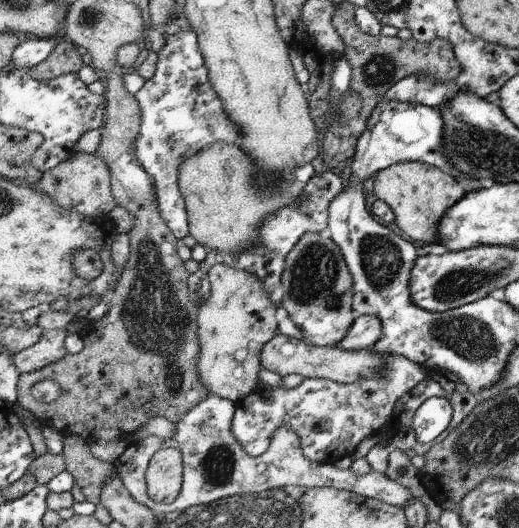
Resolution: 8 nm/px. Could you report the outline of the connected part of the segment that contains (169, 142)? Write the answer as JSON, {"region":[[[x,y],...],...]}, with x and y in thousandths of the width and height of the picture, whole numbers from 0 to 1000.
{"region":[[[368,57],[326,66],[320,72],[318,85],[304,98],[306,114],[303,116],[299,142],[281,153],[258,180],[272,206],[272,237],[268,237],[268,256],[260,263],[260,297],[264,297],[268,313],[291,331],[291,339],[299,347],[295,358],[299,358],[310,415],[322,422],[322,430],[329,434],[337,451],[351,456],[366,441],[358,386],[343,358],[345,313],[356,309],[376,290],[383,290],[387,282],[403,278],[407,271],[418,271],[418,267],[453,271],[457,259],[461,259],[461,248],[449,233],[441,233],[437,218],[430,210],[422,210],[422,184],[414,180],[414,172],[407,169],[407,161],[399,153],[399,131],[391,123],[391,108],[383,100],[380,66]]]}

